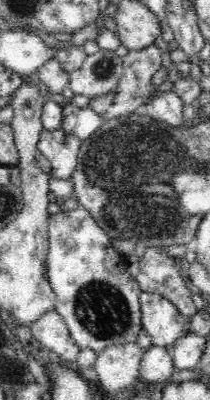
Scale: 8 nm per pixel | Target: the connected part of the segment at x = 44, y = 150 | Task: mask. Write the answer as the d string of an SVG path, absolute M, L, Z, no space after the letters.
M62 129L40 133L37 150L48 158L52 166L52 178L71 180L76 171L83 140L66 134Z

